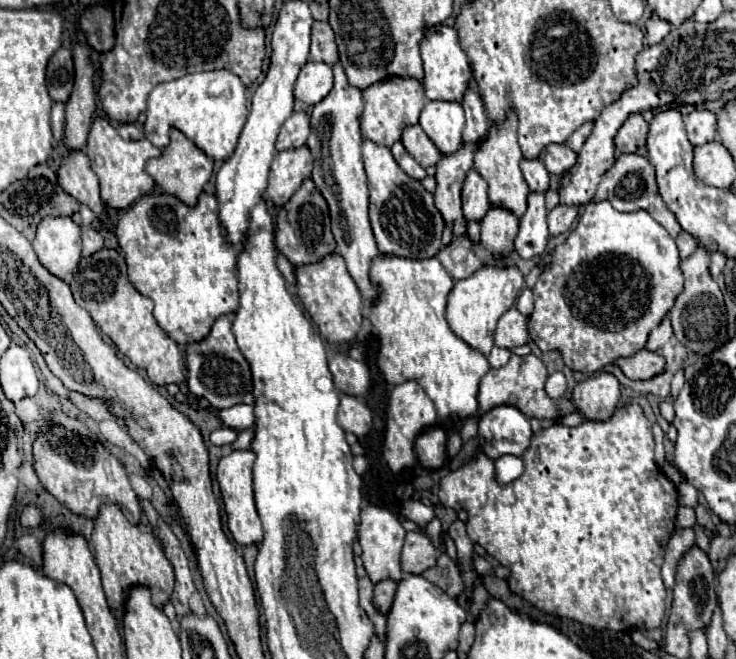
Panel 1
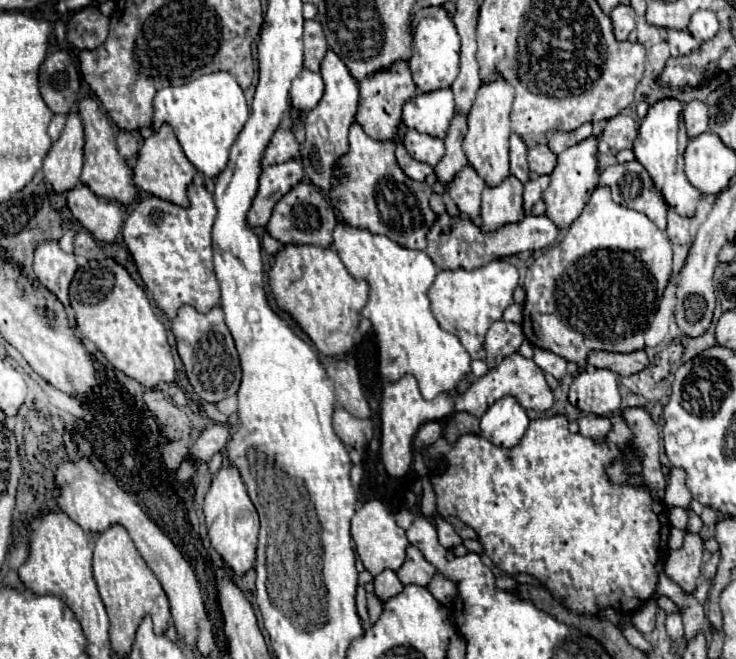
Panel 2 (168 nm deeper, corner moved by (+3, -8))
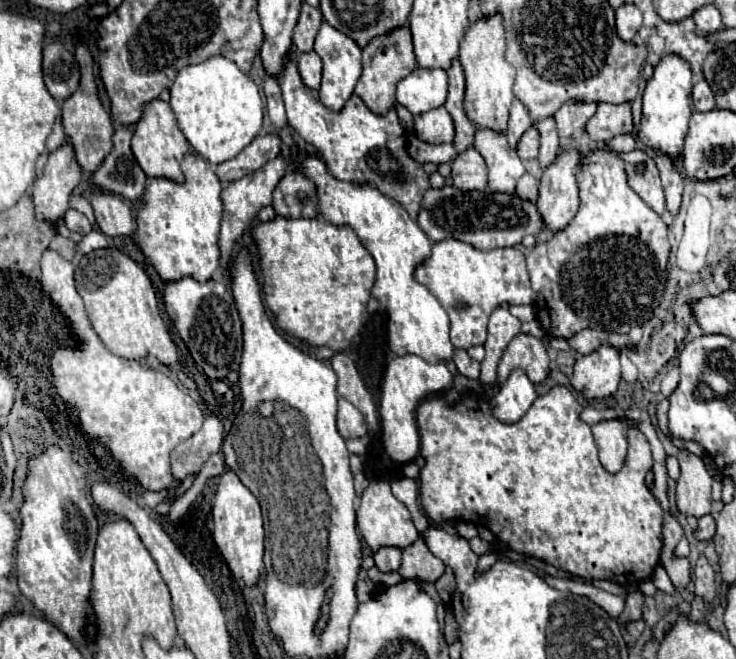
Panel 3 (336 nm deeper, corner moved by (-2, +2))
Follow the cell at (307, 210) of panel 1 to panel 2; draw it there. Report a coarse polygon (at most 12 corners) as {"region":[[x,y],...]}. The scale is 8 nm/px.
{"region":[[299,183],[275,207],[267,233],[281,245],[331,247],[337,213]]}

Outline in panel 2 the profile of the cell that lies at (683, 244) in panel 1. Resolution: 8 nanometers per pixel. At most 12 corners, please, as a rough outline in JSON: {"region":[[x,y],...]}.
{"region":[[673,209],[667,215],[667,237],[673,245],[691,243],[689,219]]}

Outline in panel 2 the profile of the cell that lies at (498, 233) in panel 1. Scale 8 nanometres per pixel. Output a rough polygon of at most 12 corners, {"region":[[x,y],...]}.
{"region":[[509,177],[487,187],[481,231],[493,233],[523,215],[523,185]]}

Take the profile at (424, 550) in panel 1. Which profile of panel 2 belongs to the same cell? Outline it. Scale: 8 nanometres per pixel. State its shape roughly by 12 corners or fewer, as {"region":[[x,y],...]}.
{"region":[[407,547],[407,559],[397,571],[403,585],[425,587],[435,573],[417,547]]}

